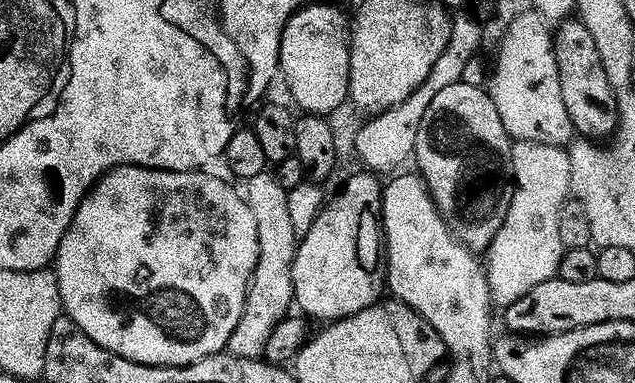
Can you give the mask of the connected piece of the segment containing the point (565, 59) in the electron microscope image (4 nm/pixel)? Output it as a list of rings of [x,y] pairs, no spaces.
[[[578,18],[560,21],[556,28],[552,35],[554,56],[561,95],[574,131],[586,139],[606,139],[615,131],[618,112],[615,95],[609,86],[609,80],[605,75],[605,68],[601,63],[597,46],[594,45],[592,34]]]

